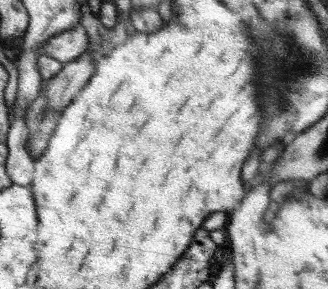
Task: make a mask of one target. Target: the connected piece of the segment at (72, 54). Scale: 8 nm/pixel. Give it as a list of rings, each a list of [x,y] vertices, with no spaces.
[[[80,24],[53,37],[39,48],[40,55],[48,55],[60,62],[76,61],[89,48],[88,32]]]

